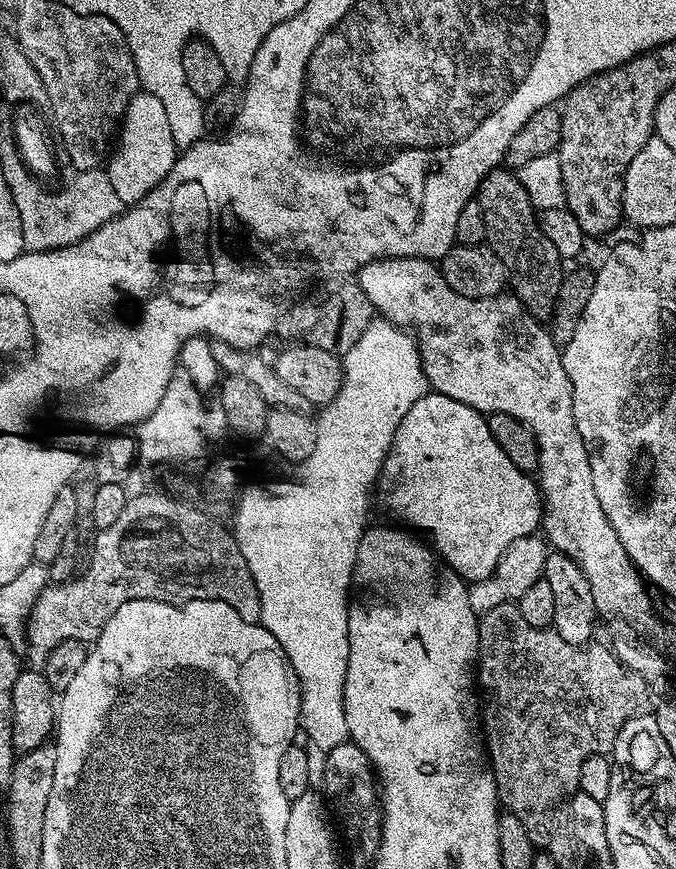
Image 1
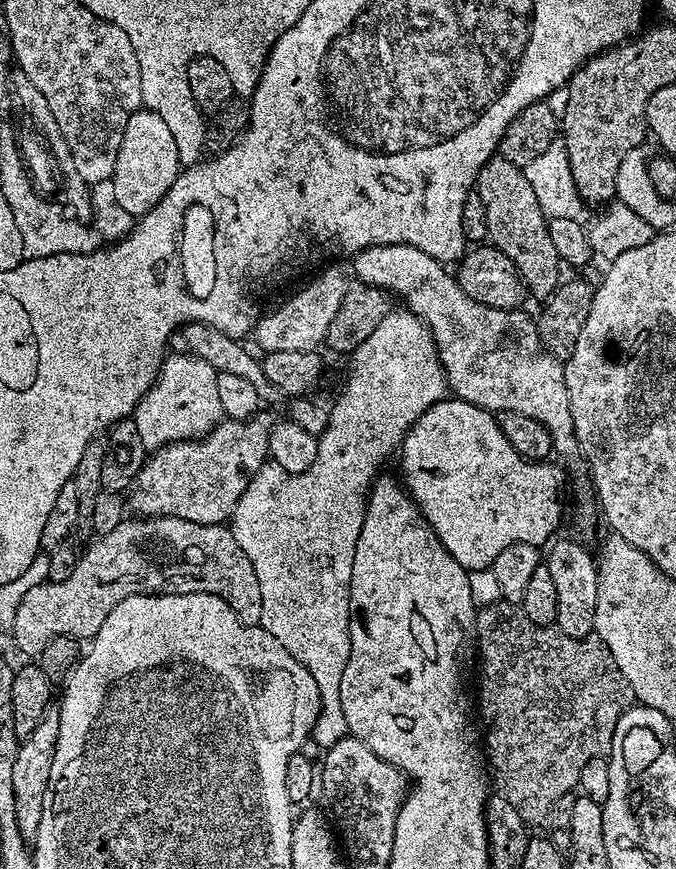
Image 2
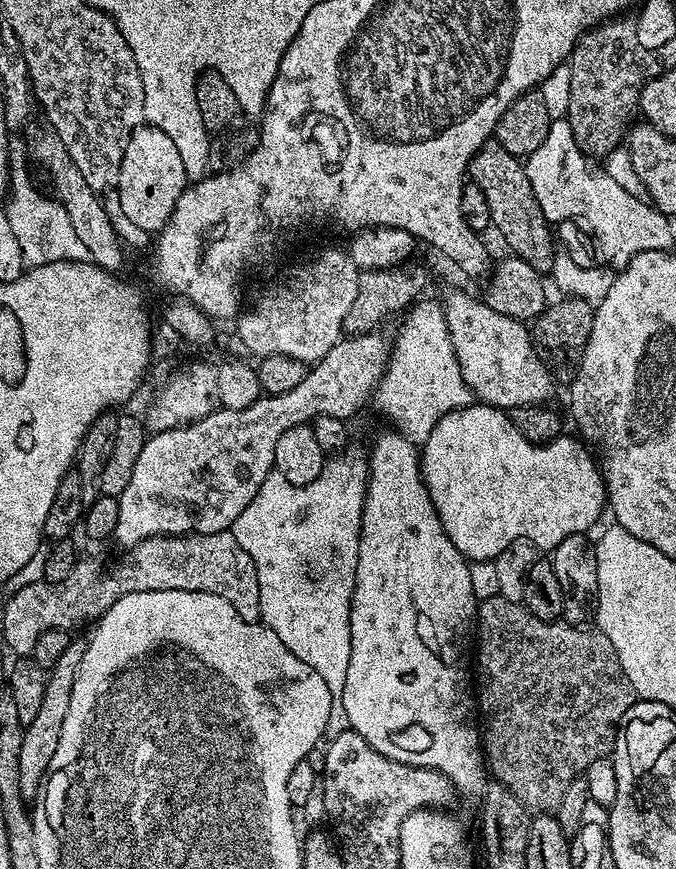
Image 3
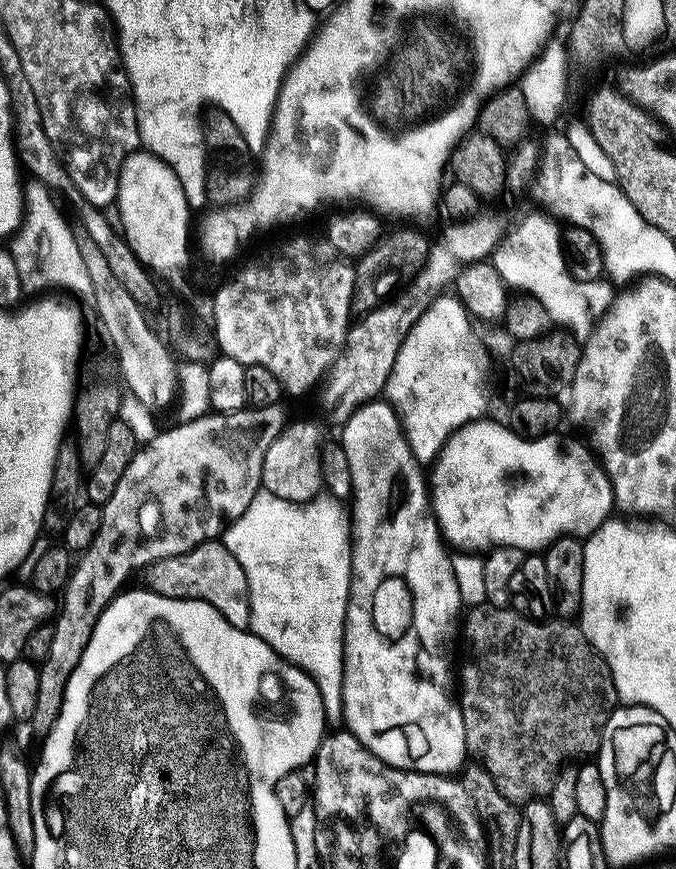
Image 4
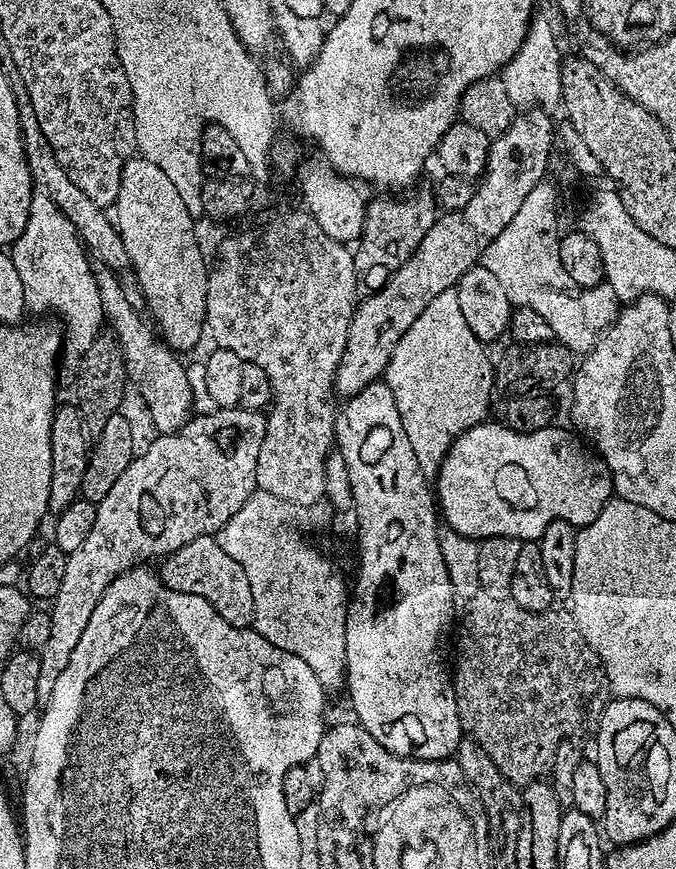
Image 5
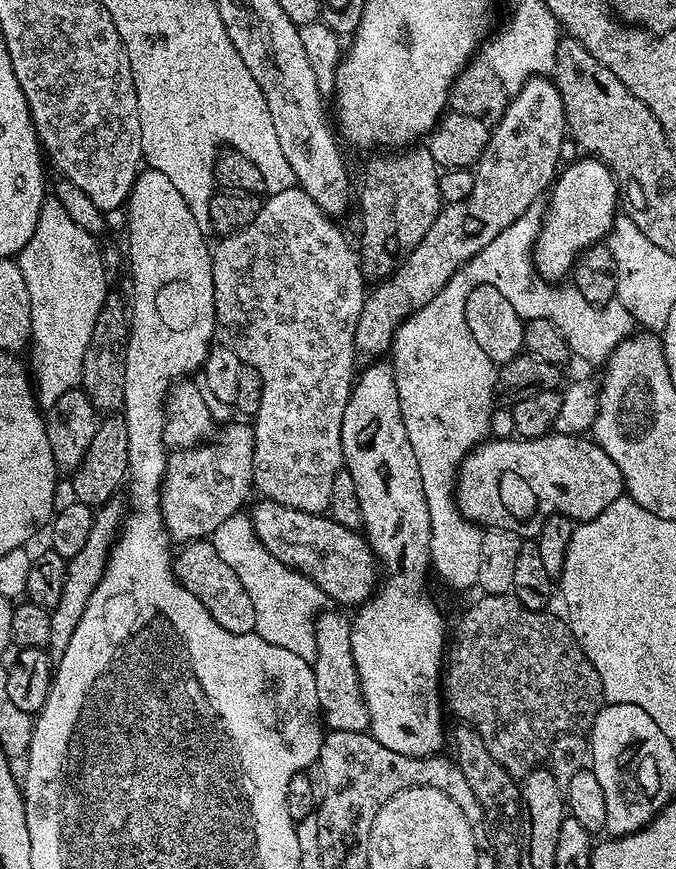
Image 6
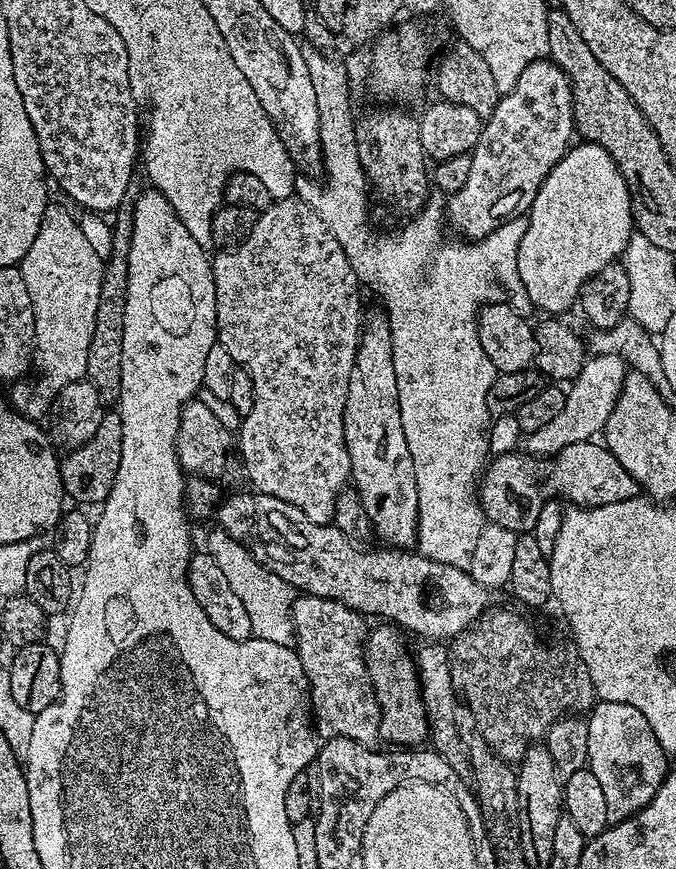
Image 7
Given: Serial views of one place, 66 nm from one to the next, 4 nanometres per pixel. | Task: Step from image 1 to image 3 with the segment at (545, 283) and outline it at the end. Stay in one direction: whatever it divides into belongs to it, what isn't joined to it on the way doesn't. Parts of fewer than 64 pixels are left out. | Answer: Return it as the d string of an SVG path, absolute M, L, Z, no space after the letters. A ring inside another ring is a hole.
M489 142L469 160L467 175L471 183L482 190L486 206L490 206L491 227L504 239L507 251L524 260L537 273L547 273L553 262L554 236L538 206L538 198L534 198L534 190L530 190L530 178L526 178L521 157L511 156L502 145Z

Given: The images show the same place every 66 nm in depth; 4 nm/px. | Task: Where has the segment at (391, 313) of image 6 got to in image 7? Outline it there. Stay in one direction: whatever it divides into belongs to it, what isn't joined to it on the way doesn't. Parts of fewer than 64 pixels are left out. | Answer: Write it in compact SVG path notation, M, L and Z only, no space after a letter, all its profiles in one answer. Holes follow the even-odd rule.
M551 59L530 62L518 75L514 88L501 95L493 112L483 121L478 142L470 153L472 161L466 186L447 197L447 227L452 227L460 235L457 237L465 241L479 242L499 228L503 221L527 213L543 180L573 143L572 136L572 87L566 74Z

